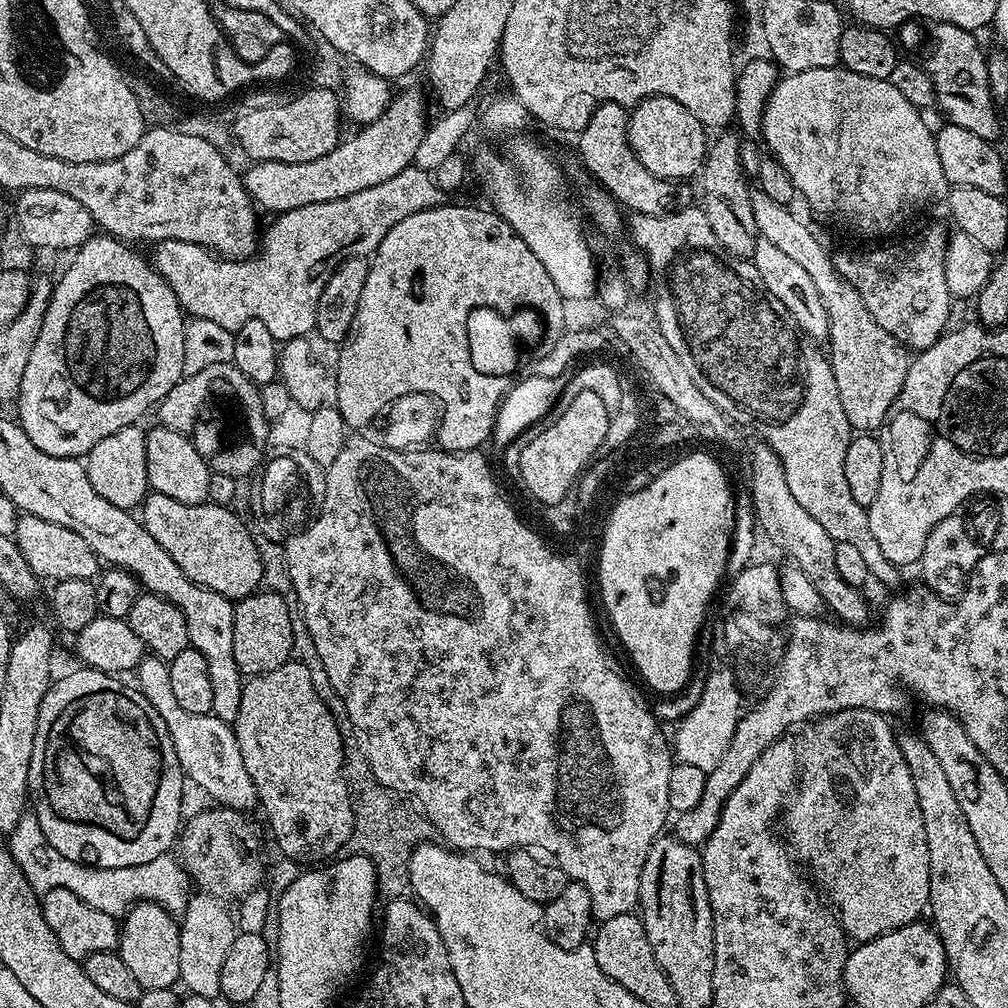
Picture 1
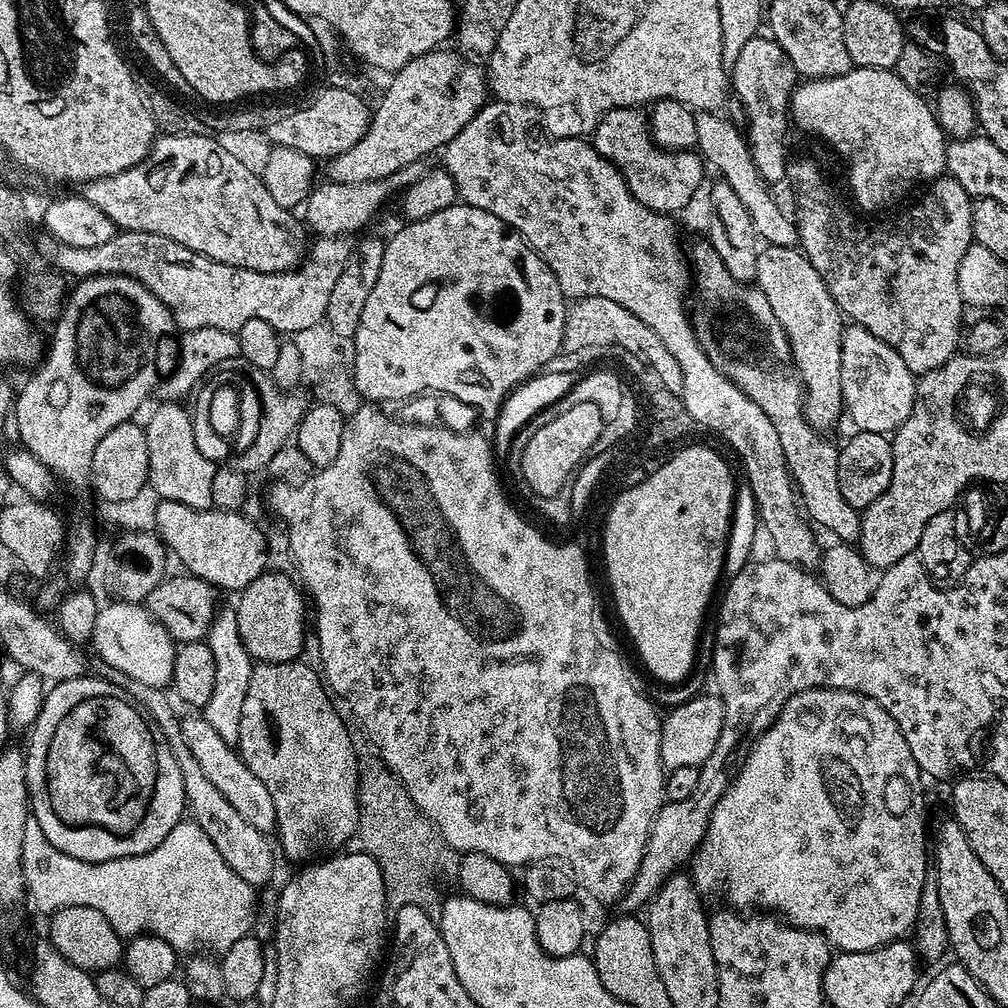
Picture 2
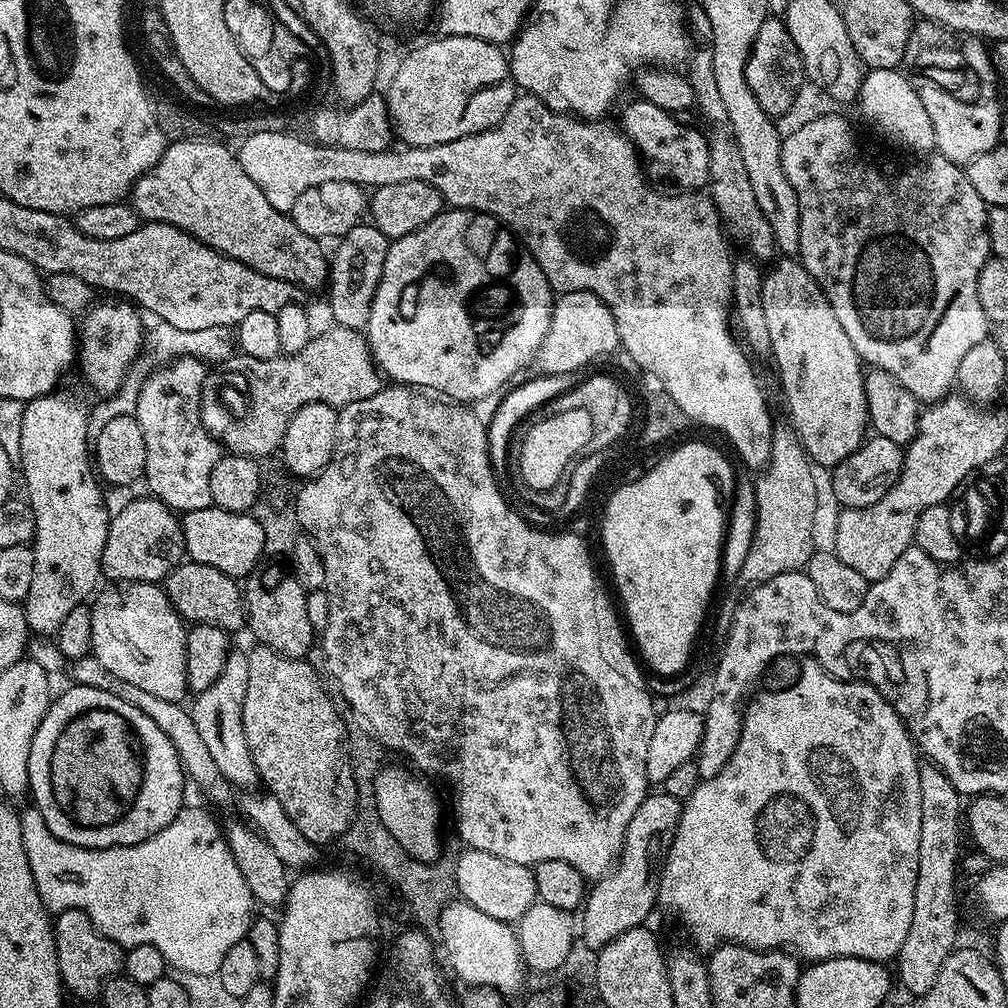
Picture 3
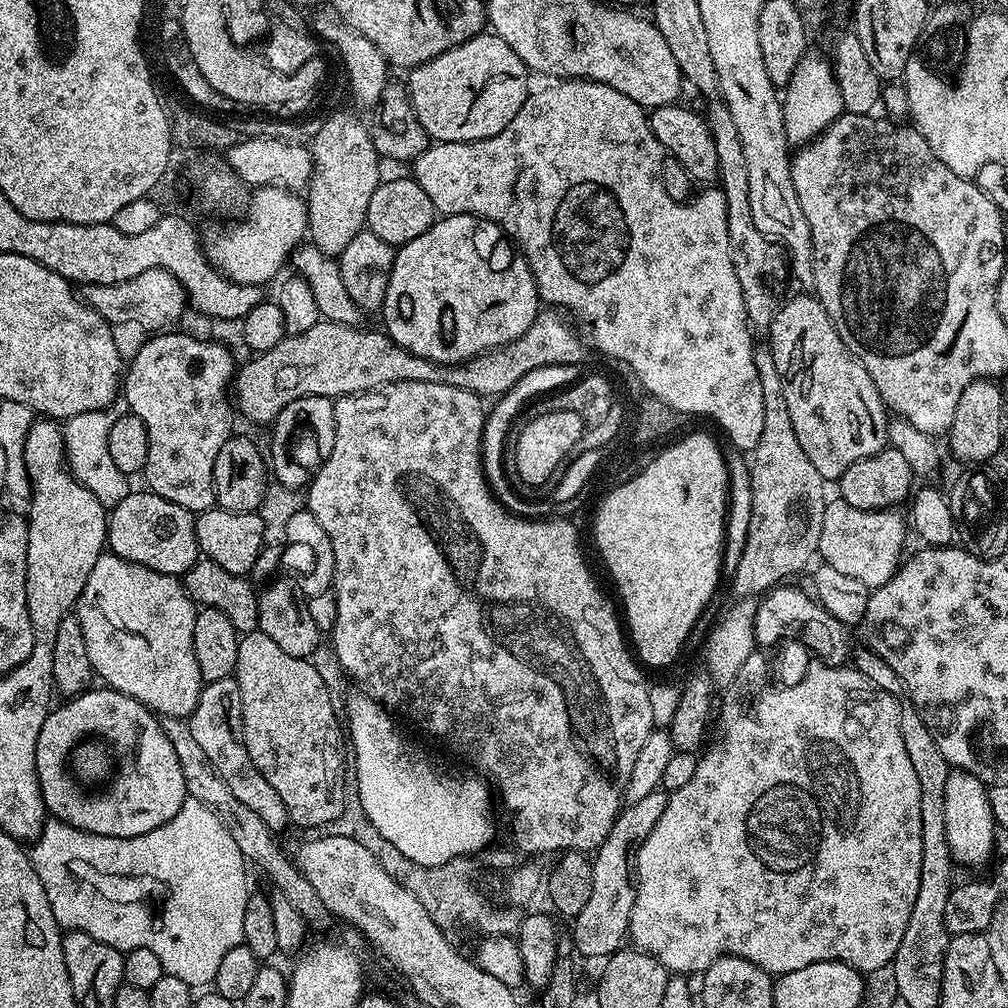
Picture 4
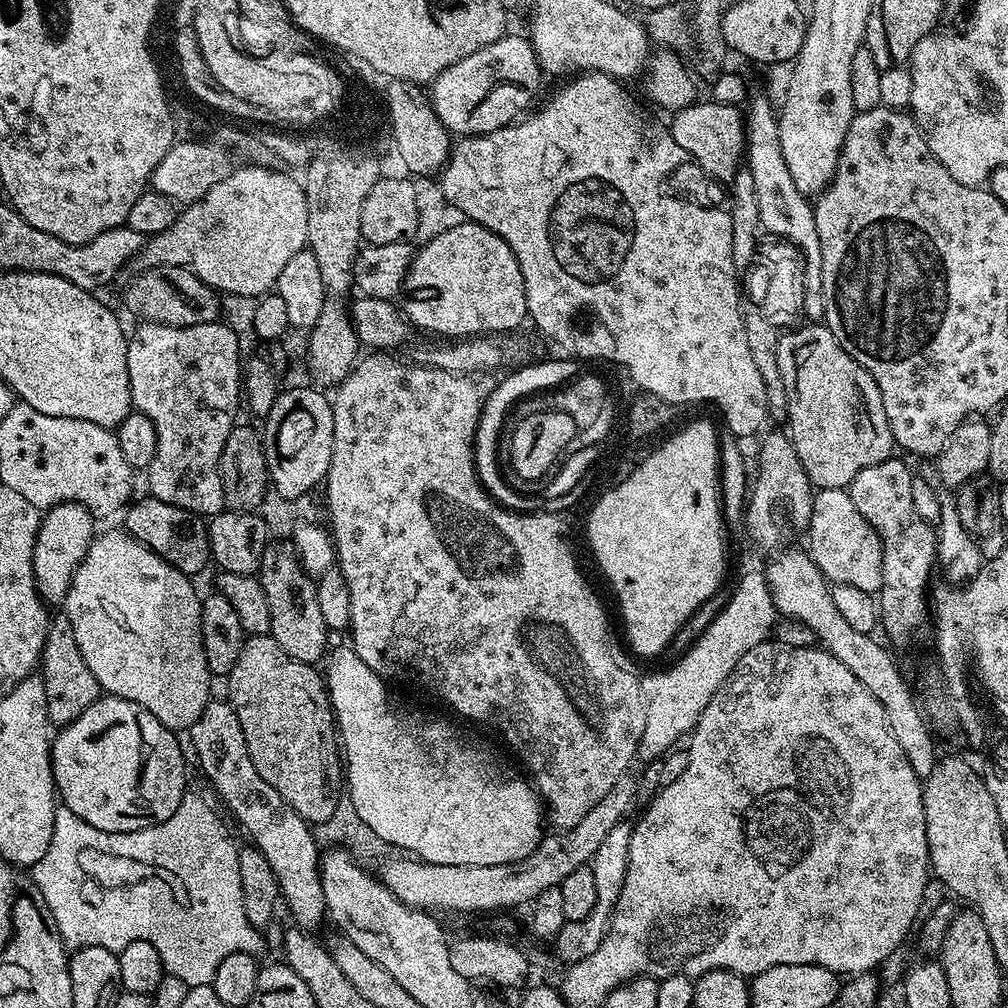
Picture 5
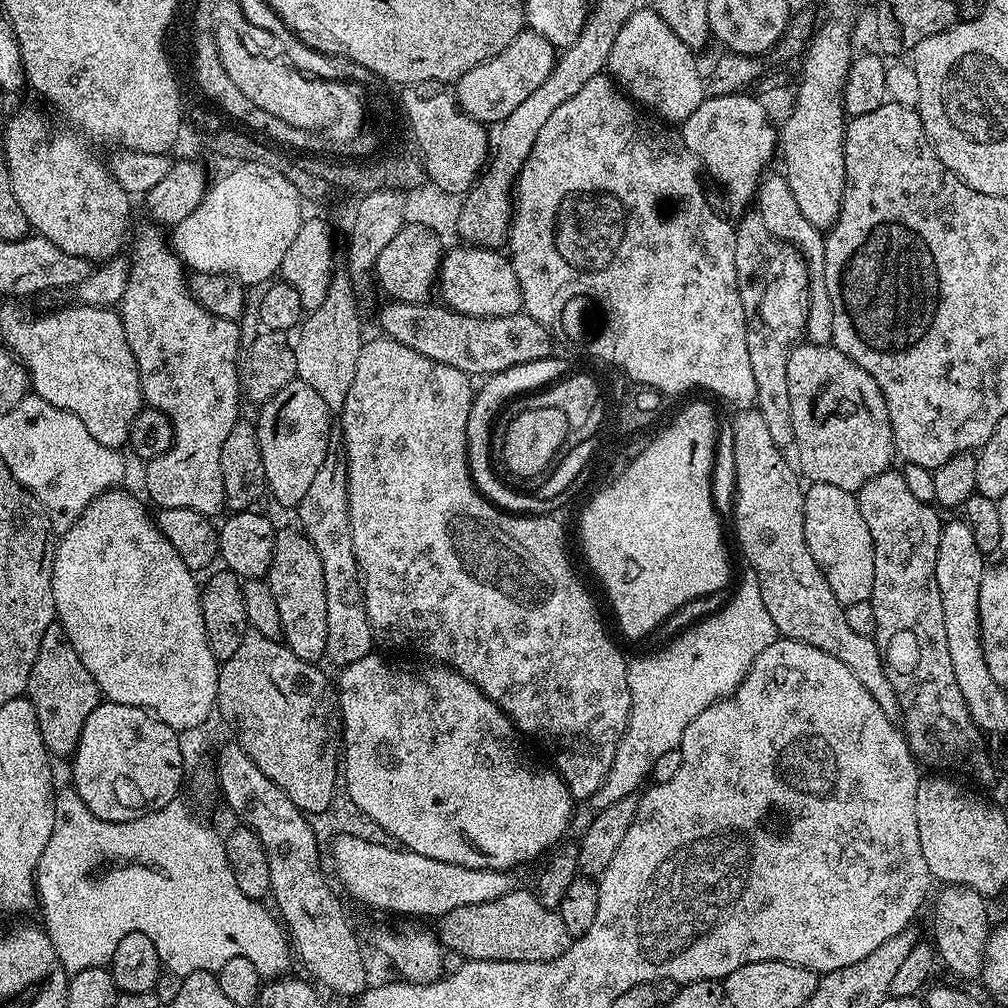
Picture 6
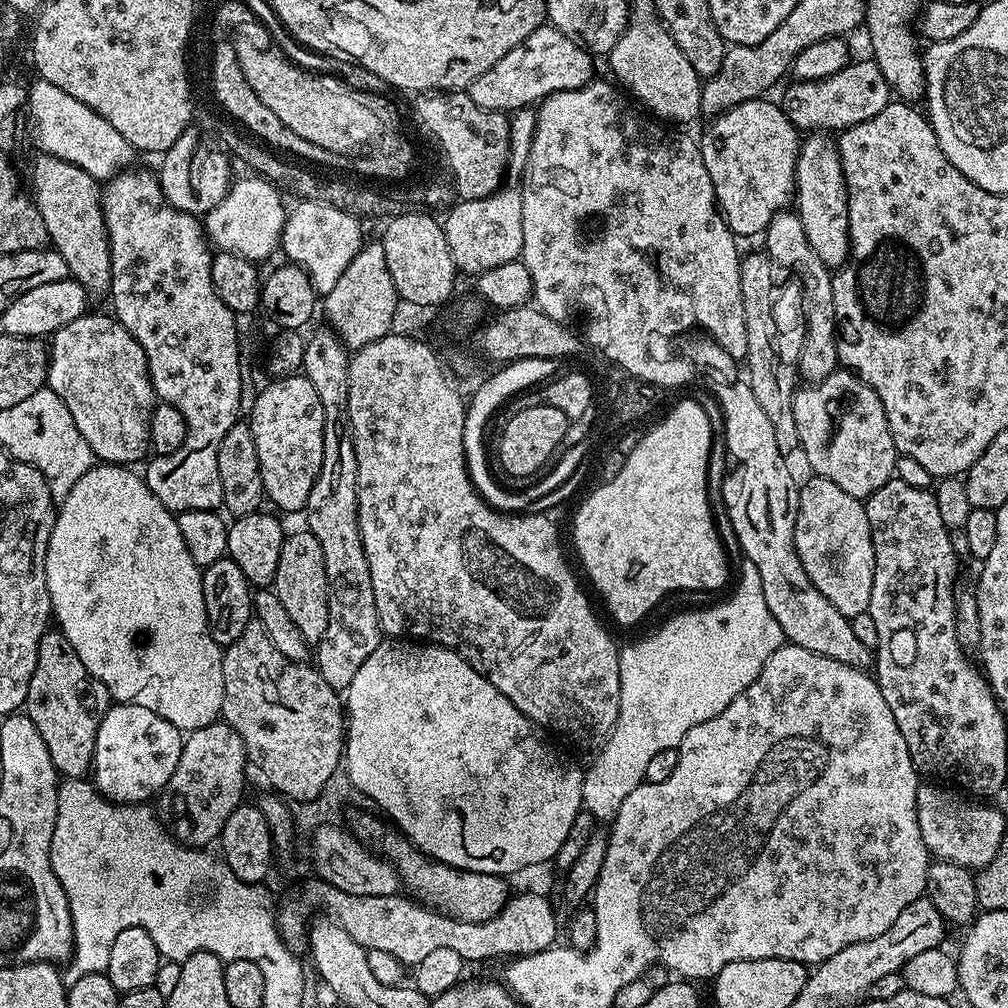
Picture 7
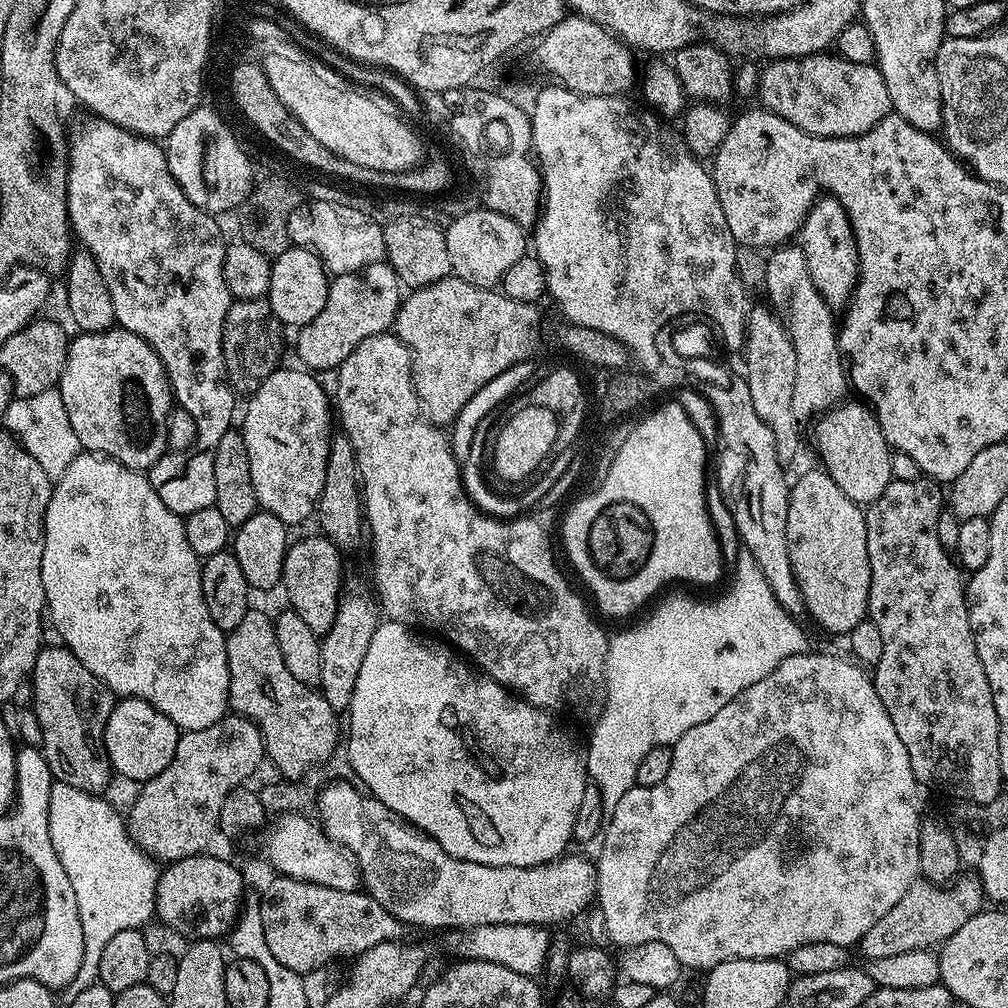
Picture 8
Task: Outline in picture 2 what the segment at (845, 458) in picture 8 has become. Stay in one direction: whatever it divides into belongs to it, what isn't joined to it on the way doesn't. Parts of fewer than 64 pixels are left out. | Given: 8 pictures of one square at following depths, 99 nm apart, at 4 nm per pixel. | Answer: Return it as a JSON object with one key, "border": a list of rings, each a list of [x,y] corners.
{"border":[[[773,244],[761,247],[757,254],[757,276],[755,283],[766,294],[766,302],[770,302],[770,310],[774,310],[774,318],[782,326],[788,346],[792,351],[792,363],[804,385],[804,416],[814,431],[821,434],[831,433],[831,428],[845,415],[842,392],[842,342],[845,321],[839,306],[834,302],[826,282],[814,270],[814,266],[804,257],[799,247],[787,248]]]}

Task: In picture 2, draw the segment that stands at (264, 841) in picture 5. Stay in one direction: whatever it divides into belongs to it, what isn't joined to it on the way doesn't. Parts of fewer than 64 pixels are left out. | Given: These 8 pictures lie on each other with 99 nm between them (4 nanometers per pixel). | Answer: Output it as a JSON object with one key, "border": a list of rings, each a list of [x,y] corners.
{"border":[[[221,607],[211,626],[208,627],[206,643],[214,653],[214,690],[210,702],[202,709],[202,715],[214,730],[218,730],[222,740],[233,746],[240,742],[240,723],[242,722],[242,702],[246,702],[246,689],[250,686],[250,674],[254,661],[246,646],[242,646],[242,634],[238,634],[238,618],[235,607]]]}

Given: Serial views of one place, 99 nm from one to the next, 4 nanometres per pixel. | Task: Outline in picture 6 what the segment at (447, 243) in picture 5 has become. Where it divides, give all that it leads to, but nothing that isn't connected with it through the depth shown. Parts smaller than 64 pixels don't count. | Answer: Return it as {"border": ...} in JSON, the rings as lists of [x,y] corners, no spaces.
{"border":[[[460,247],[447,249],[440,262],[438,292],[444,295],[443,303],[467,316],[509,316],[521,311],[524,299],[511,259],[495,247]]]}

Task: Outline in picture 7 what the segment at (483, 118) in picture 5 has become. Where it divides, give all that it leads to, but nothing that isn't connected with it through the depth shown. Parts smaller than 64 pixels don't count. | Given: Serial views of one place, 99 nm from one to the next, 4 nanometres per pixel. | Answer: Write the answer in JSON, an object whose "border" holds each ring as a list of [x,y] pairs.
{"border":[[[541,26],[524,41],[518,42],[518,46],[514,46],[514,50],[510,50],[510,54],[502,54],[502,58],[498,58],[498,62],[494,62],[494,66],[490,66],[490,70],[486,70],[486,74],[474,78],[474,82],[468,85],[466,91],[478,106],[491,112],[512,114],[518,108],[539,105],[540,101],[555,92],[583,88],[594,76],[592,59],[594,59],[593,53],[583,44],[571,40],[566,34],[559,32],[557,28]]]}

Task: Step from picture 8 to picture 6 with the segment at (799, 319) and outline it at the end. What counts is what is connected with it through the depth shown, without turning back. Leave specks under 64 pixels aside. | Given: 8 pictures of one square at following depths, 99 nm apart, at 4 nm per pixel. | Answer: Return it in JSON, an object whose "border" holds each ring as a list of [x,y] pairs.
{"border":[[[765,175],[756,190],[755,207],[758,209],[762,222],[776,240],[792,245],[800,254],[803,267],[808,277],[808,317],[804,327],[807,339],[814,344],[832,344],[832,327],[834,326],[834,310],[830,306],[830,294],[826,290],[826,250],[824,249],[825,233],[821,229],[810,226],[810,221],[798,210],[798,201],[790,190],[788,181],[783,175]]]}

